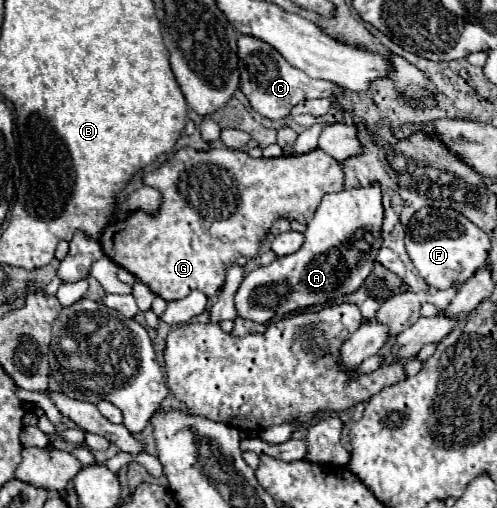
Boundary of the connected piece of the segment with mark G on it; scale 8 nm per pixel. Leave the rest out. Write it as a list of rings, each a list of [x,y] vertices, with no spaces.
[[[182,148],[172,156],[170,166],[160,166],[158,170],[144,174],[142,182],[162,194],[160,208],[154,214],[136,210],[124,220],[108,224],[98,242],[112,262],[126,268],[154,294],[170,302],[188,296],[192,290],[214,296],[222,288],[226,270],[230,266],[244,266],[258,254],[262,240],[276,220],[286,218],[290,222],[296,220],[308,224],[322,196],[328,192],[340,192],[344,188],[344,174],[340,162],[320,148],[306,154],[280,158],[250,158],[244,150],[232,148],[214,148],[206,152]]]

